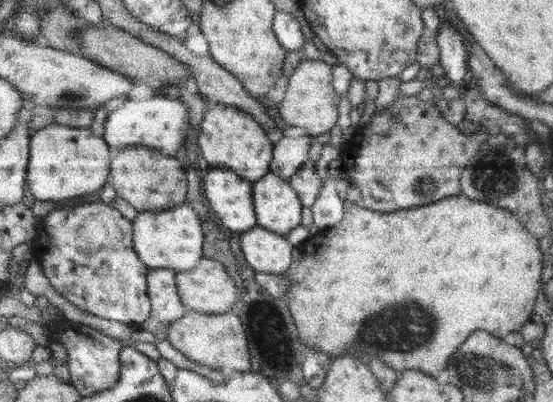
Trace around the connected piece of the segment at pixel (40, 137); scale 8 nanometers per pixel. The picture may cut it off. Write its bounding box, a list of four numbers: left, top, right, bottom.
[29,123,112,205]

